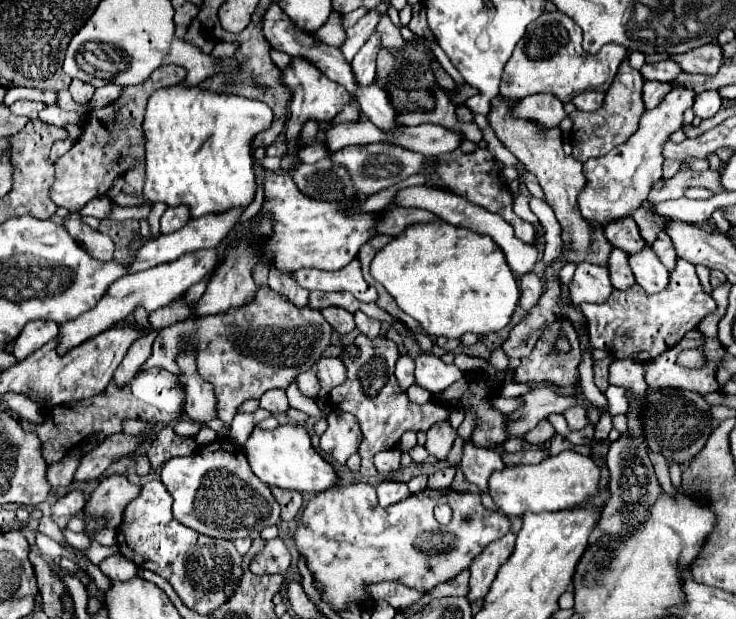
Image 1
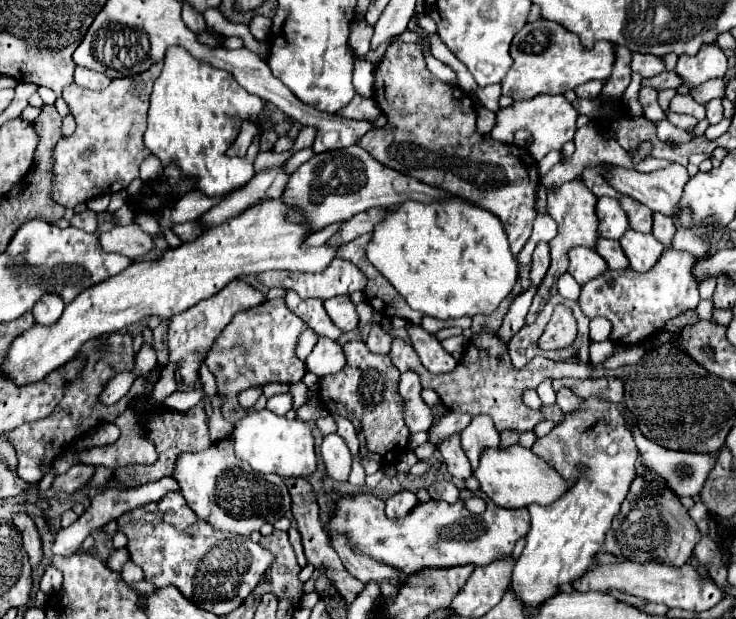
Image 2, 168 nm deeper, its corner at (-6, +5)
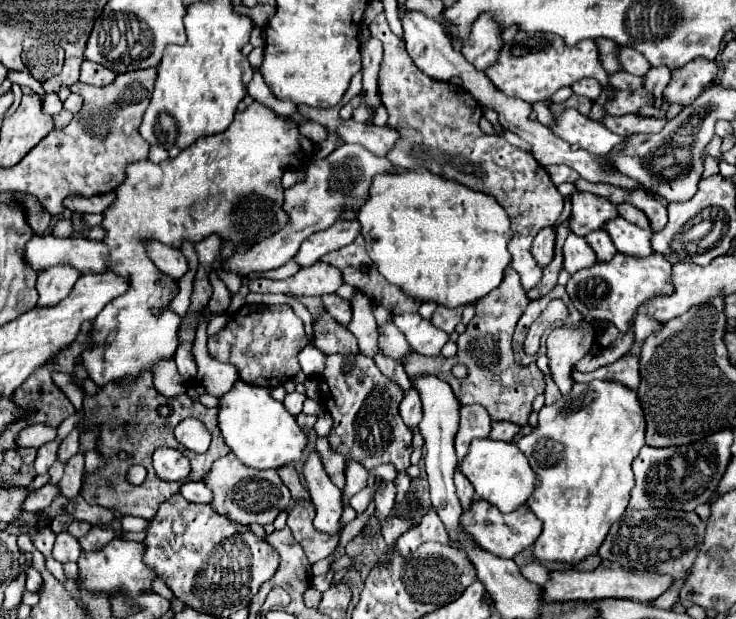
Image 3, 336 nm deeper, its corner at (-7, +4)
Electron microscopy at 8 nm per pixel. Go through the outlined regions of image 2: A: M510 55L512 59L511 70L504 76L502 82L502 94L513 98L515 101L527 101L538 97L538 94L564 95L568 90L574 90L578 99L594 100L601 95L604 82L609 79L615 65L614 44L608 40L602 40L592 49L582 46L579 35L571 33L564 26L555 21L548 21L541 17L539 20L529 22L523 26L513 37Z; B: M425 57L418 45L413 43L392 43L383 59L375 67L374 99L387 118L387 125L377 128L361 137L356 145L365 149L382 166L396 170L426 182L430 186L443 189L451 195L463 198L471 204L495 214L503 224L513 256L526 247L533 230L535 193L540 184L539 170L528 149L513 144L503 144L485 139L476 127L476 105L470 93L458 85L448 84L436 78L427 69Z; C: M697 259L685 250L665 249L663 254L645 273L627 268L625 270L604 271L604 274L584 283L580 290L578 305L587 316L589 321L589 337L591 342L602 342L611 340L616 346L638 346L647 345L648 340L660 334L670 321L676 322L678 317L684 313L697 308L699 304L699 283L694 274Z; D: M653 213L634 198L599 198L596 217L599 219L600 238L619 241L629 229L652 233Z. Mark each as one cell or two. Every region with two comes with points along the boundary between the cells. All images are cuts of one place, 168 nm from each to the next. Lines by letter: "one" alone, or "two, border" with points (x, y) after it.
A: two, border (603, 83), (599, 79), (593, 79), (581, 83), (574, 90)
B: one
C: two, border (590, 319), (601, 315), (610, 323), (612, 327), (608, 339)
D: two, border (618, 200), (619, 205), (627, 215), (627, 221), (631, 228)

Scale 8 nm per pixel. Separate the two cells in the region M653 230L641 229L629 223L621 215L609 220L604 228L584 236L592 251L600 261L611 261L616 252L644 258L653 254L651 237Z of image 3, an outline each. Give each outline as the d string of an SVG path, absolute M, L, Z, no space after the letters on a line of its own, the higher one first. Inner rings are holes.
M621 215L604 224L604 231L612 239L617 252L632 255L633 258L644 258L653 254L651 237L653 230L641 229L629 223Z
M603 229L595 230L584 236L592 251L600 261L611 261L614 254L617 252L616 247L613 246L612 239L606 234Z

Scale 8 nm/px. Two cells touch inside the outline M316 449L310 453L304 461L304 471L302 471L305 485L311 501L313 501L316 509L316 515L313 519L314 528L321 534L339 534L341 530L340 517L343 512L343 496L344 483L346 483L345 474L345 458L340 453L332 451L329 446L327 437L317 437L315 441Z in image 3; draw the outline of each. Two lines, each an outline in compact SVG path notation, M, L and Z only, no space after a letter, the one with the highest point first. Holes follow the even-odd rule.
M317 437L315 441L317 451L324 462L324 467L327 470L328 475L332 483L340 489L342 492L344 489L344 483L346 483L345 474L345 458L340 453L332 451L329 446L327 437Z
M317 451L310 453L304 461L302 471L305 485L316 509L314 528L321 534L339 534L340 517L343 512L343 493L332 483L324 462Z

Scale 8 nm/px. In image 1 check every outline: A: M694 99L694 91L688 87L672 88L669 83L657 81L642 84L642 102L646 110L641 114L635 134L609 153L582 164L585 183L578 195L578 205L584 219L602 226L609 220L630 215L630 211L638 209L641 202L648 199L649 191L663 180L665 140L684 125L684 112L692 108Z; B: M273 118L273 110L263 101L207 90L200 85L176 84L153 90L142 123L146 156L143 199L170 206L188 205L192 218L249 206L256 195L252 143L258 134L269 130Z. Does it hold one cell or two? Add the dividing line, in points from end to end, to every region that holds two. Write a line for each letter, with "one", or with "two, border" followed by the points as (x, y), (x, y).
A: two, border (672, 88), (655, 106), (646, 110)
B: one

